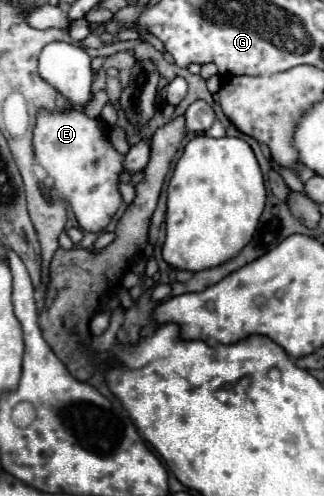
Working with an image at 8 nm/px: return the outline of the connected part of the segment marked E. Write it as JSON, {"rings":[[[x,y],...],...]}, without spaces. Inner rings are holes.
{"rings":[[[70,109],[66,113],[38,113],[34,129],[34,155],[54,179],[54,185],[48,187],[46,195],[64,197],[84,231],[104,231],[122,203],[118,175],[122,173],[124,159],[114,151],[108,137],[102,131],[88,131],[88,117],[84,111]]]}

